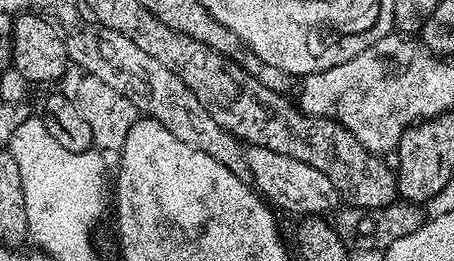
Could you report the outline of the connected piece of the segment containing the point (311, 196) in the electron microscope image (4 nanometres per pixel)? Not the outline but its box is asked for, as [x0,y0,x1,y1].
[246,145,341,215]

